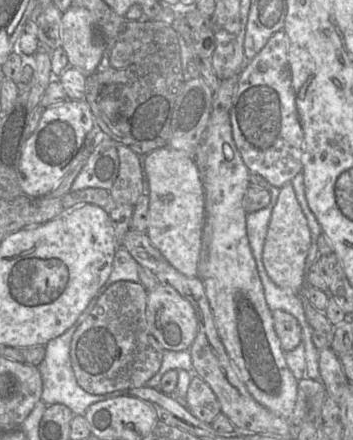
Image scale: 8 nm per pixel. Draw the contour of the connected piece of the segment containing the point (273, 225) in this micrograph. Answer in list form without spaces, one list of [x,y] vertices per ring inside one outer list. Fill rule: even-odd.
[[[292,182],[280,188],[265,239],[262,261],[270,279],[280,288],[299,294],[306,284],[306,258],[311,245],[307,219],[296,198]]]

